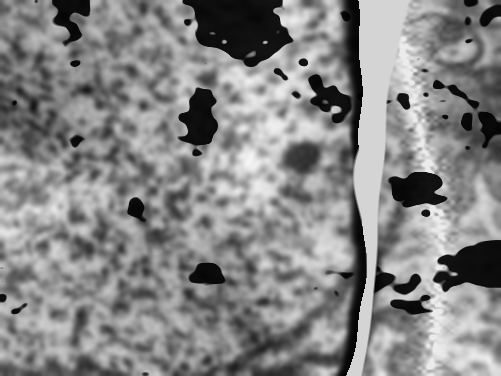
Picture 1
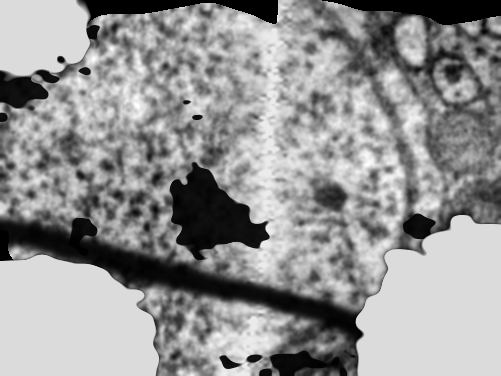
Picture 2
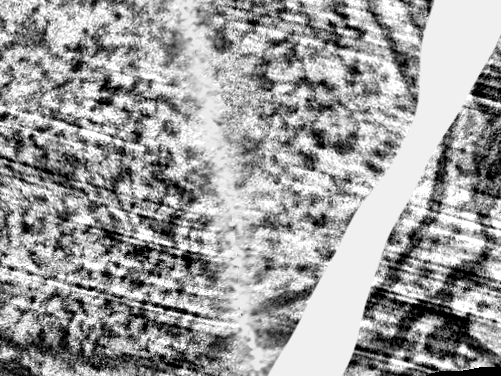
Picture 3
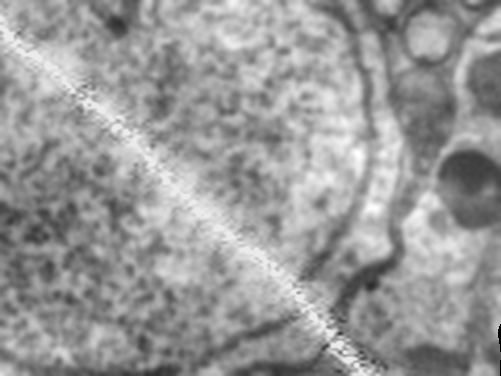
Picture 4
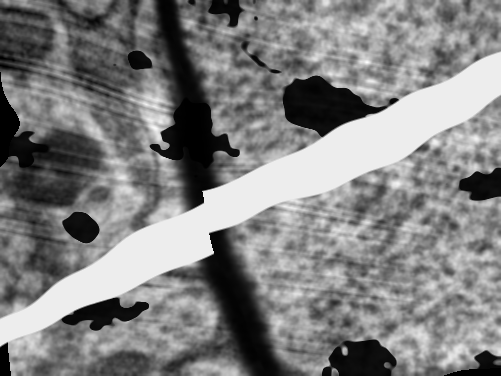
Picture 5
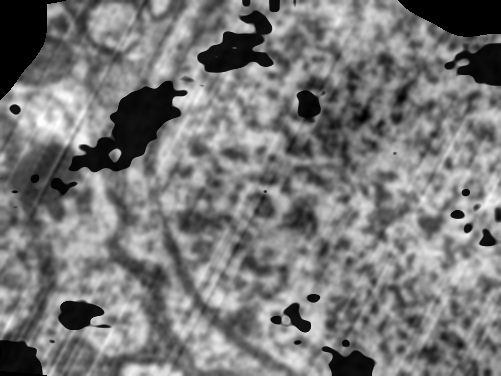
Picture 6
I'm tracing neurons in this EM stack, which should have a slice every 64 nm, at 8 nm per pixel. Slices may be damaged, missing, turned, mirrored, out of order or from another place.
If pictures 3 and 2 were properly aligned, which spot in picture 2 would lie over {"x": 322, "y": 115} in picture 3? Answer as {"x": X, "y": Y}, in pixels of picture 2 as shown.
{"x": 329, "y": 201}

